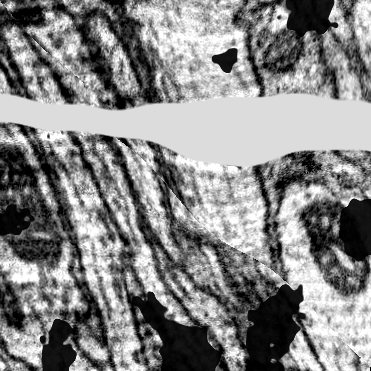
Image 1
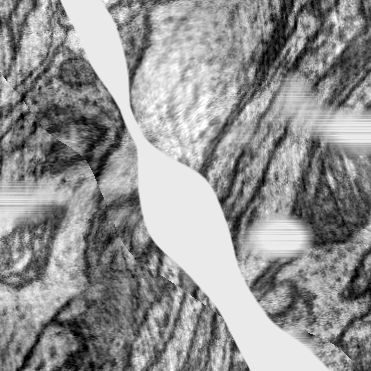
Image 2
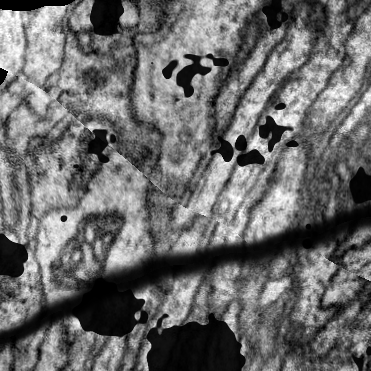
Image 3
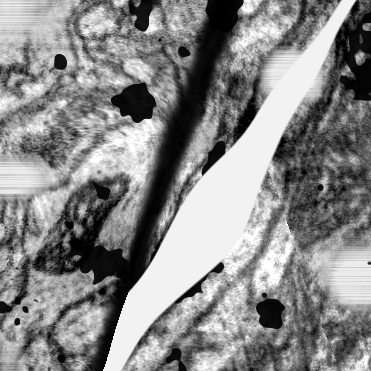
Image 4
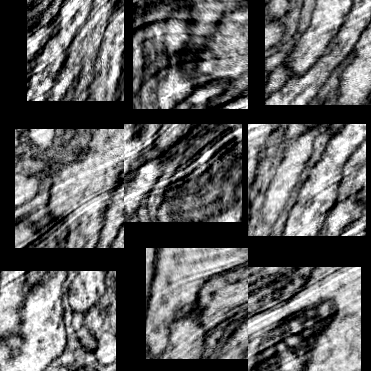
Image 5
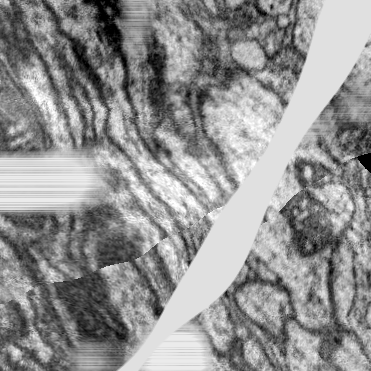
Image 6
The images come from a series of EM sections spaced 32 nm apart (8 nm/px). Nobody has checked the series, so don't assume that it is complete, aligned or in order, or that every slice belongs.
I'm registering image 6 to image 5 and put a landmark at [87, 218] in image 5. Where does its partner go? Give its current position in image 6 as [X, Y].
[170, 84]

